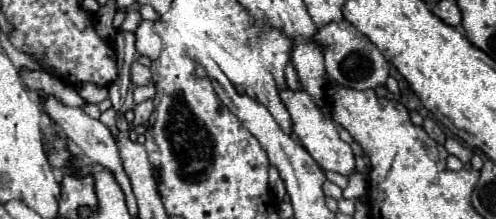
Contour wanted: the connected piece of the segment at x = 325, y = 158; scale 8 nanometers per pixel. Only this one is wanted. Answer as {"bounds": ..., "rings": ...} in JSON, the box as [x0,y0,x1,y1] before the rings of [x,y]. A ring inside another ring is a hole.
{"bounds":[280,90,356,176],"rings":[[[282,90],[280,98],[284,100],[292,122],[294,122],[294,134],[298,136],[300,144],[308,150],[308,154],[318,162],[318,166],[322,170],[332,170],[338,172],[342,176],[352,176],[356,172],[356,164],[354,164],[354,152],[350,148],[350,144],[346,144],[344,140],[340,140],[338,130],[334,126],[334,120],[328,120],[326,114],[312,102],[312,98],[308,98],[308,94],[304,94],[304,90],[300,92],[292,92],[292,90]]]}

